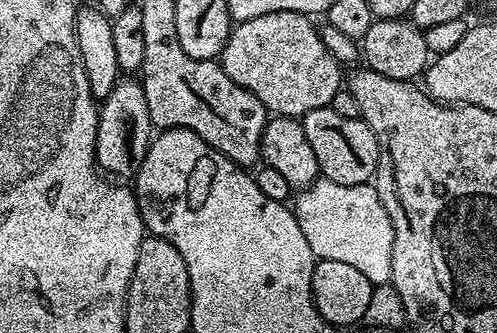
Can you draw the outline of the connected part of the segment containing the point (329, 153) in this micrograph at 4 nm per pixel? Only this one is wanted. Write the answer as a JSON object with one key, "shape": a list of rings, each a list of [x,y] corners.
{"shape":[[[329,106],[312,109],[301,116],[300,122],[308,136],[308,145],[312,145],[312,153],[316,153],[321,178],[336,181],[336,185],[360,185],[375,178],[378,169],[376,133],[372,133],[361,117],[340,117],[340,113]]]}

